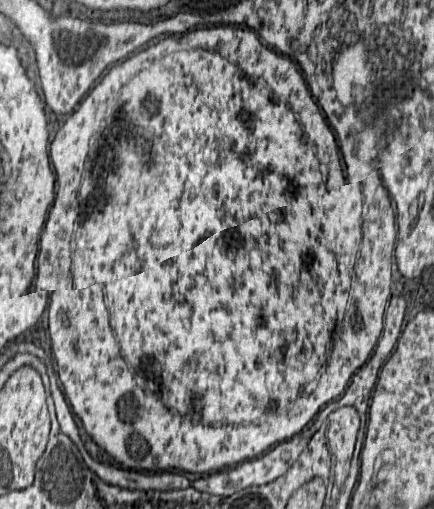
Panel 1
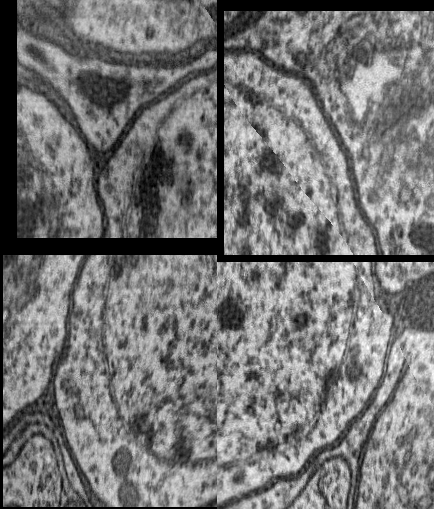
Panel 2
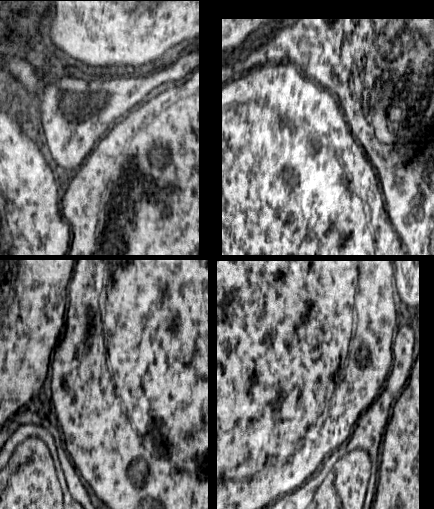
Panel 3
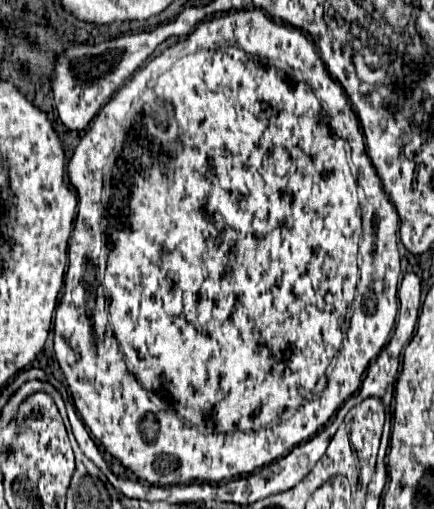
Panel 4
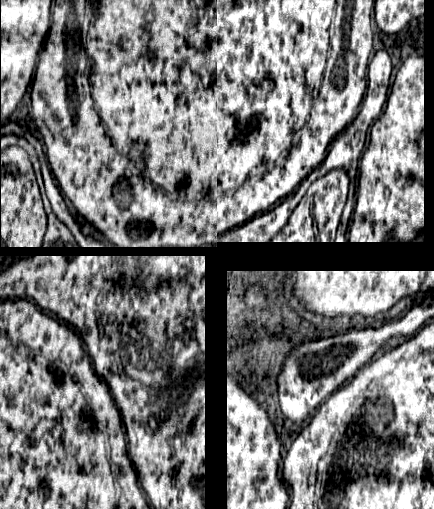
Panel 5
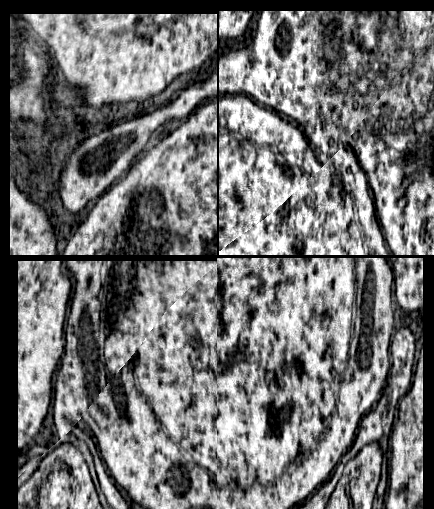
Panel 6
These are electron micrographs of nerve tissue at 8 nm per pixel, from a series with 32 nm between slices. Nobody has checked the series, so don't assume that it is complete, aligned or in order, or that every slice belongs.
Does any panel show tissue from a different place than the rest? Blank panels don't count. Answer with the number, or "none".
none

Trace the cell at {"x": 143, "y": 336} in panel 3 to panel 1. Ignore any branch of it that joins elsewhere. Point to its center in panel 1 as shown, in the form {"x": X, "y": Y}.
{"x": 207, "y": 148}

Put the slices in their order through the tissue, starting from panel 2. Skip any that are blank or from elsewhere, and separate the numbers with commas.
2, 1, 3, 4, 5, 6

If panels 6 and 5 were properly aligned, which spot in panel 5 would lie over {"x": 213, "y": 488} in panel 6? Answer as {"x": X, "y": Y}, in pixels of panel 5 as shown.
{"x": 157, "y": 198}

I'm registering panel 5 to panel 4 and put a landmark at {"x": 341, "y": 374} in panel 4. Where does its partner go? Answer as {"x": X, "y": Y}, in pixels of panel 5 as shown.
{"x": 306, "y": 147}

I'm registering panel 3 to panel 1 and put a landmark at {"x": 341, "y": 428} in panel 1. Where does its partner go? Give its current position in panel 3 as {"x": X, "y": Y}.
{"x": 349, "y": 477}

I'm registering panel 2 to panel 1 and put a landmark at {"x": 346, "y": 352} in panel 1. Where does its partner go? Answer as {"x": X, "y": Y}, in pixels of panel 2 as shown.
{"x": 342, "y": 399}

